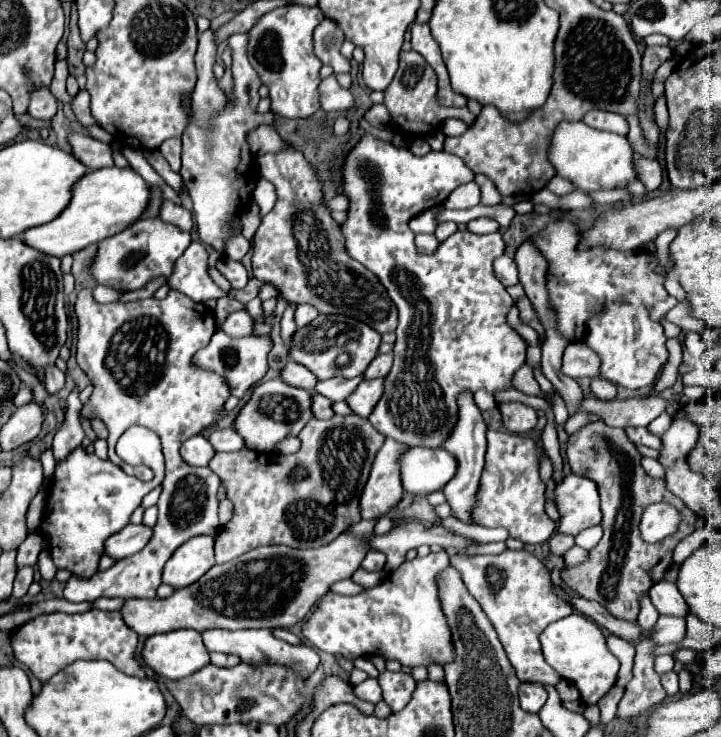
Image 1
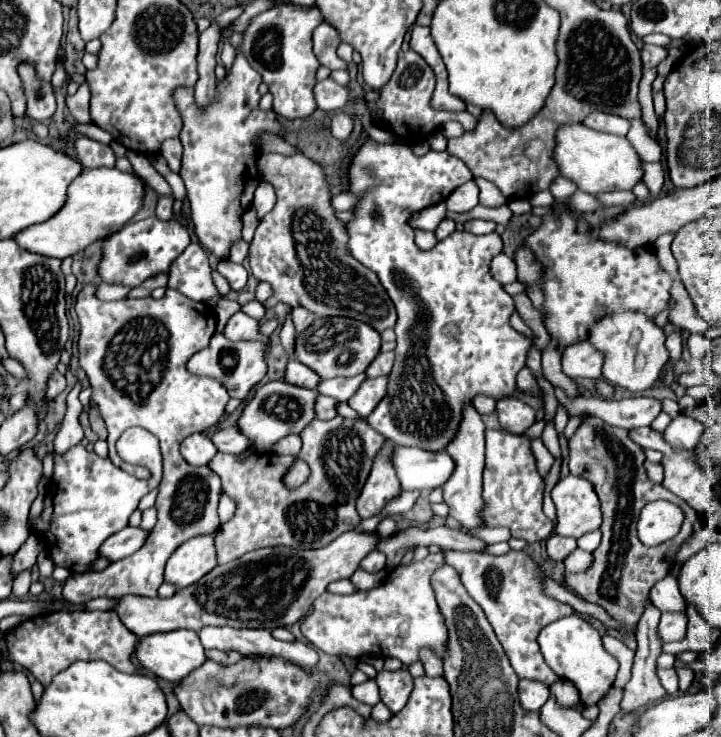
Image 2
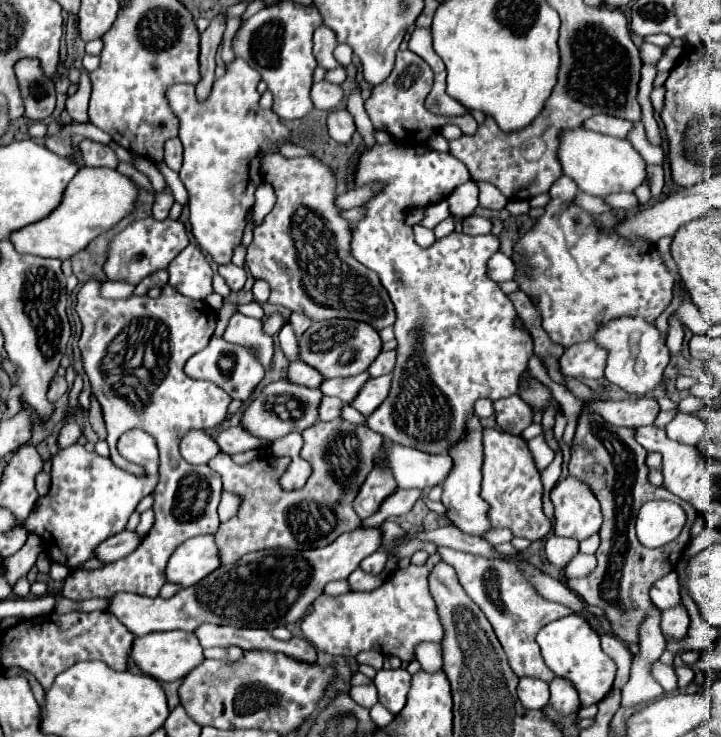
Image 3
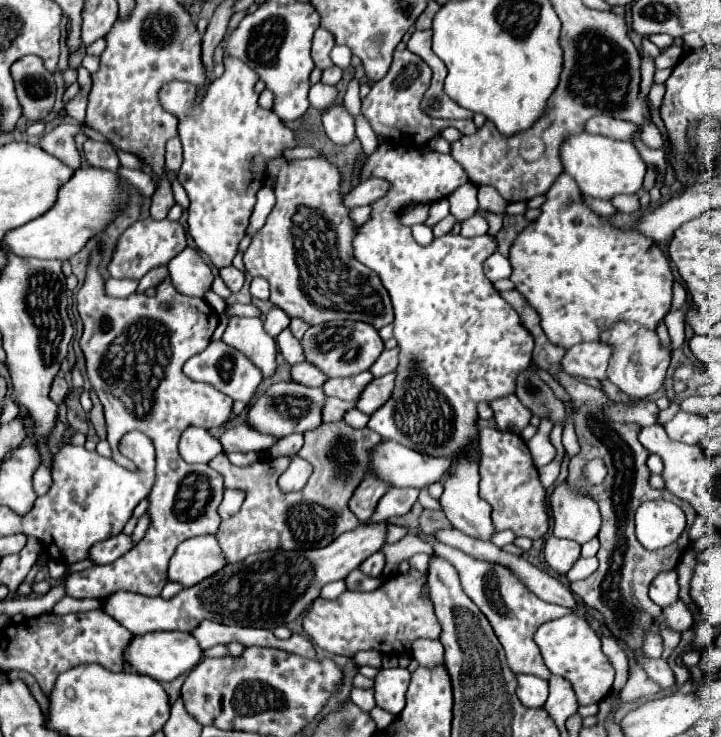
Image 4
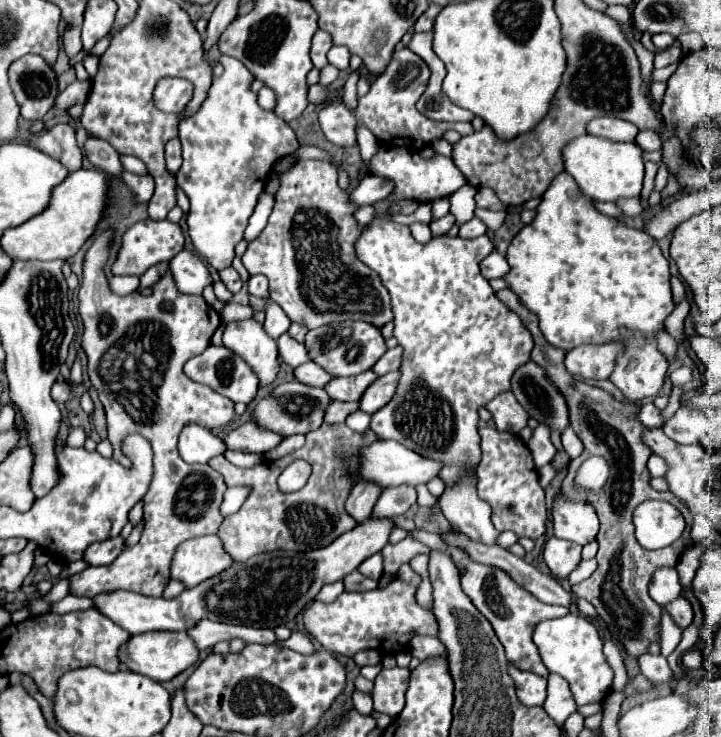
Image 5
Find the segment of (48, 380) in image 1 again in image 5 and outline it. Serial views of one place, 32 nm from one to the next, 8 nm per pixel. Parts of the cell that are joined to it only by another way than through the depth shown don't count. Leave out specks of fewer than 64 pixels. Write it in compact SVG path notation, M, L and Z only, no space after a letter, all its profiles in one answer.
M66 380L54 382L54 386L52 386L52 398L54 398L54 402L66 404L70 400L70 394L72 394L72 388L68 386Z

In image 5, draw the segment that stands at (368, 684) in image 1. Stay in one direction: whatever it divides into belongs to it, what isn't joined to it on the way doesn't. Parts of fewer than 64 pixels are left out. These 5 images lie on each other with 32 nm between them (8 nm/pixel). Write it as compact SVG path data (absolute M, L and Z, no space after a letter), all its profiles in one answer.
M354 690L354 694L352 694L352 702L354 702L354 706L356 706L360 712L366 712L366 714L372 712L372 696L370 696L368 692Z

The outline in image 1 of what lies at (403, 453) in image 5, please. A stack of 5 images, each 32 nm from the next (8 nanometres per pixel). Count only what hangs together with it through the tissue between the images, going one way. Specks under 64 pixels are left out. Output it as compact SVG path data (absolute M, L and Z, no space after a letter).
M410 448L400 460L402 484L408 494L442 490L456 474L458 460L444 448Z

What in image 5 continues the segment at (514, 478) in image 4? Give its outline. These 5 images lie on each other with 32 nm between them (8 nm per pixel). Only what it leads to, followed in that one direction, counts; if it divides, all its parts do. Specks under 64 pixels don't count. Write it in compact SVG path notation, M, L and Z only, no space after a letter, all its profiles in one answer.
M484 426L480 432L482 460L478 464L478 492L480 498L492 506L492 524L498 532L512 530L516 536L530 540L540 538L546 532L546 504L544 488L538 482L538 472L532 462L530 450L524 446L520 436L510 432L498 432L492 426Z

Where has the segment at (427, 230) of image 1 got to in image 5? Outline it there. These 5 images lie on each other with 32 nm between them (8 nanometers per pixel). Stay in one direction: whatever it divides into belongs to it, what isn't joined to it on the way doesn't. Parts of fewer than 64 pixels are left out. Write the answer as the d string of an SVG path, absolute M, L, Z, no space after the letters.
M448 198L432 200L430 204L432 204L432 220L430 220L430 222L434 222L434 220L438 220L438 218L442 218L442 216L446 216L446 214L448 214L448 208L450 208Z

